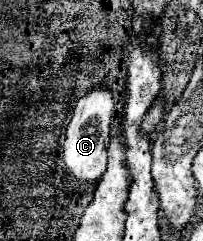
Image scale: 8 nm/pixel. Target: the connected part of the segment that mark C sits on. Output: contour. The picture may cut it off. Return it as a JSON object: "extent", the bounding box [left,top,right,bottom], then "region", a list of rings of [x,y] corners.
{"extent":[62,84,114,182],"region":[[[98,84],[86,96],[82,96],[72,112],[72,118],[66,128],[65,139],[62,136],[62,166],[66,168],[66,180],[73,177],[81,182],[98,182],[106,170],[108,142],[110,142],[110,122],[114,114],[112,92]]]}

